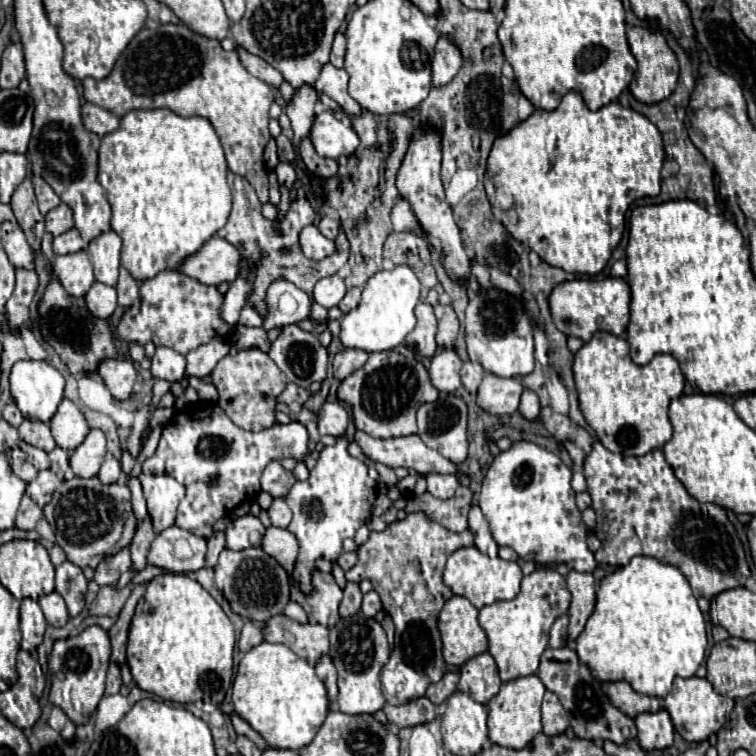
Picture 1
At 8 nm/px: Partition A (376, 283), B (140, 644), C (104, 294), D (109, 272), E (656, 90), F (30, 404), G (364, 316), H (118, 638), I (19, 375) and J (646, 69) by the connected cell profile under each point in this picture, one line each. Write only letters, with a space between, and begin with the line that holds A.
A G
B
C
D
E J
F I
H

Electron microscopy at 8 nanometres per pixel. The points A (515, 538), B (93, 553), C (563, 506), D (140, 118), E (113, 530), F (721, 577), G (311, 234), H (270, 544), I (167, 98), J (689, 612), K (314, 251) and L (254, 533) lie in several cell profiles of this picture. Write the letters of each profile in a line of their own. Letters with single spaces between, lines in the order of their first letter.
A C
B E
D
F
G K
H
I
J
L

